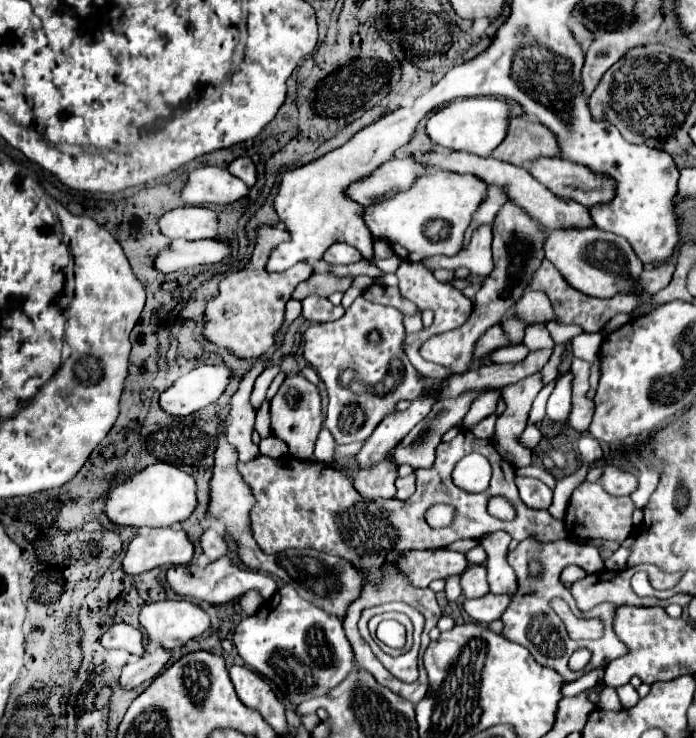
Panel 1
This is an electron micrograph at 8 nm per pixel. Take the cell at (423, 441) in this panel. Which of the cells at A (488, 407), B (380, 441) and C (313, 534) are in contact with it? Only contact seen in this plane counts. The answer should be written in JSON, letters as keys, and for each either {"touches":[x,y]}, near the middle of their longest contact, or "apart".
{"A":{"touches":[471,404]},"B":{"touches":[415,426]},"C":{"touches":[434,459]}}

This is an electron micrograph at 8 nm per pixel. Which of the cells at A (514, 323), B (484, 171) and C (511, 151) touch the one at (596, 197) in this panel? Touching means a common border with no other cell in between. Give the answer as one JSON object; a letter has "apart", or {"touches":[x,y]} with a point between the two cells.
{"A":"apart","B":{"touches":[553,192]},"C":{"touches":[543,157]}}

